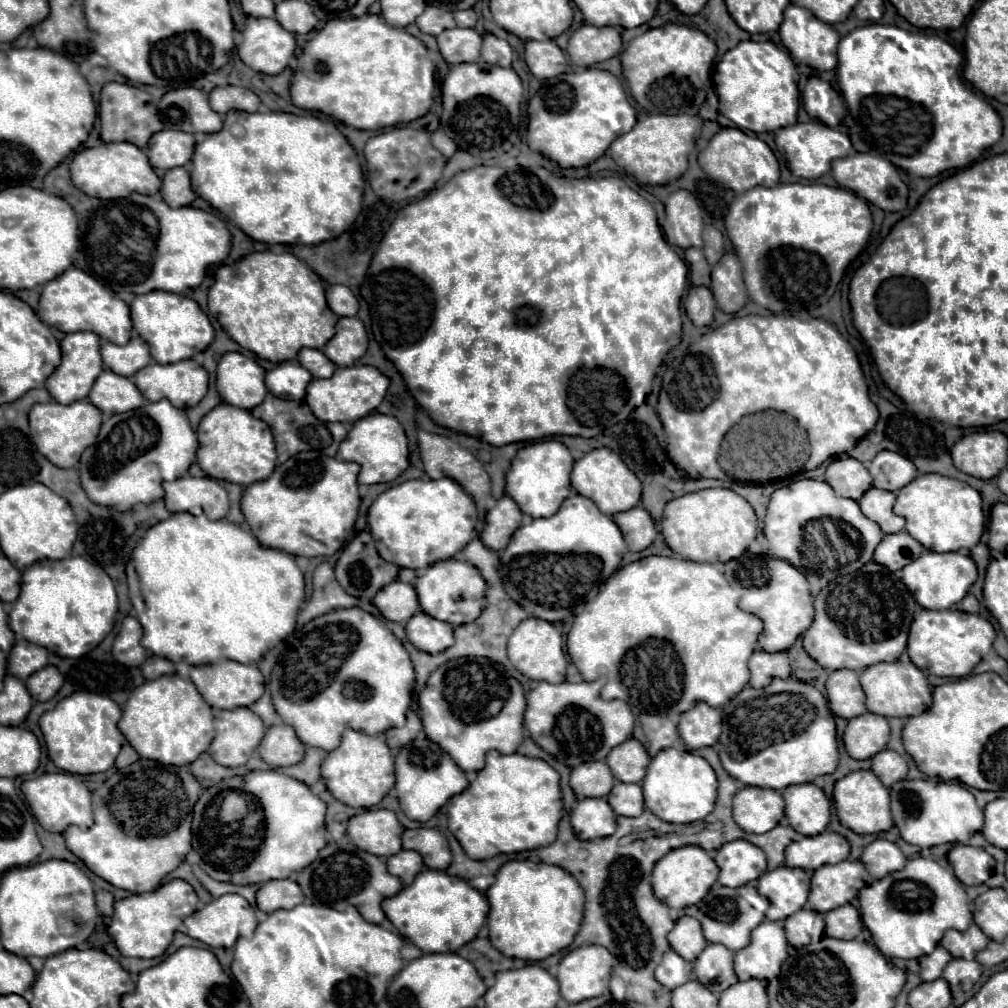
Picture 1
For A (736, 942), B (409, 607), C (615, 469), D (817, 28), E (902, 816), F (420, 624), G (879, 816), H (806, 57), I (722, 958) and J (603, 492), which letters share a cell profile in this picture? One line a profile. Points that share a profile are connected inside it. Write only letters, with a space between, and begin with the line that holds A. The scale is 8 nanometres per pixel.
A
B
C J
D H
E
F
G
I

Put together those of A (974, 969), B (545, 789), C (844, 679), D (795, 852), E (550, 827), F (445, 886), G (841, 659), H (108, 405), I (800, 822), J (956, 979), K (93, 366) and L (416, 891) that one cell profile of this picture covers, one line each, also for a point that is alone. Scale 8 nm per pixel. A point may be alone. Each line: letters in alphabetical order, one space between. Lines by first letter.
A J
B E
C
D
F L
G
H
I
K

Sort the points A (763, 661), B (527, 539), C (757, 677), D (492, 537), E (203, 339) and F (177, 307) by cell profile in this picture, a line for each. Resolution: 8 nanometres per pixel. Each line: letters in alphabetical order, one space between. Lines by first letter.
A C
B
D
E F

